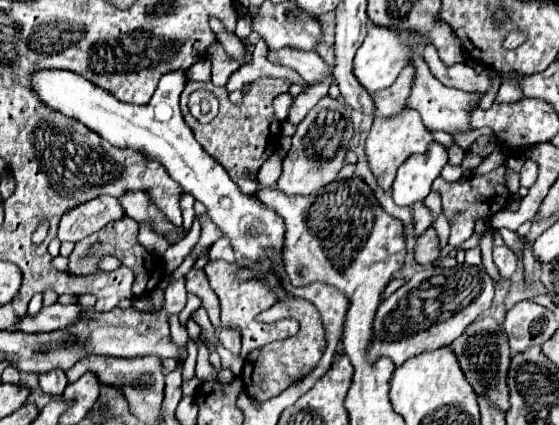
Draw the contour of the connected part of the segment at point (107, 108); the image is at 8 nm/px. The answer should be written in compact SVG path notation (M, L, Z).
M178 69L162 75L158 89L154 91L148 105L132 105L122 103L108 91L94 87L88 79L74 75L72 71L38 71L32 77L32 87L36 95L54 111L60 111L66 117L72 117L84 123L88 129L96 131L102 139L110 141L122 149L144 151L146 157L162 161L170 177L184 187L186 193L194 195L196 201L208 207L208 217L222 229L224 237L232 241L236 255L248 259L262 259L266 263L266 249L282 251L282 219L268 211L258 197L250 197L240 193L238 185L228 177L226 169L218 165L194 139L192 129L184 123L180 113L180 93L186 87L186 69Z

